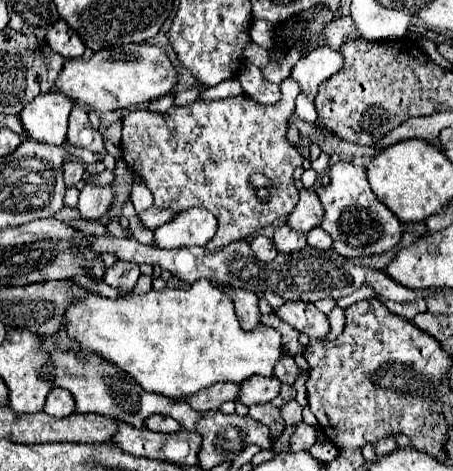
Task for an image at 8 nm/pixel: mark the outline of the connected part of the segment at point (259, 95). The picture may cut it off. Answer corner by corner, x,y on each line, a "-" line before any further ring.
246,62
238,73
238,80
244,88
244,94
256,100
258,104
272,105
279,101
281,93
279,86
268,82
261,69
249,62

